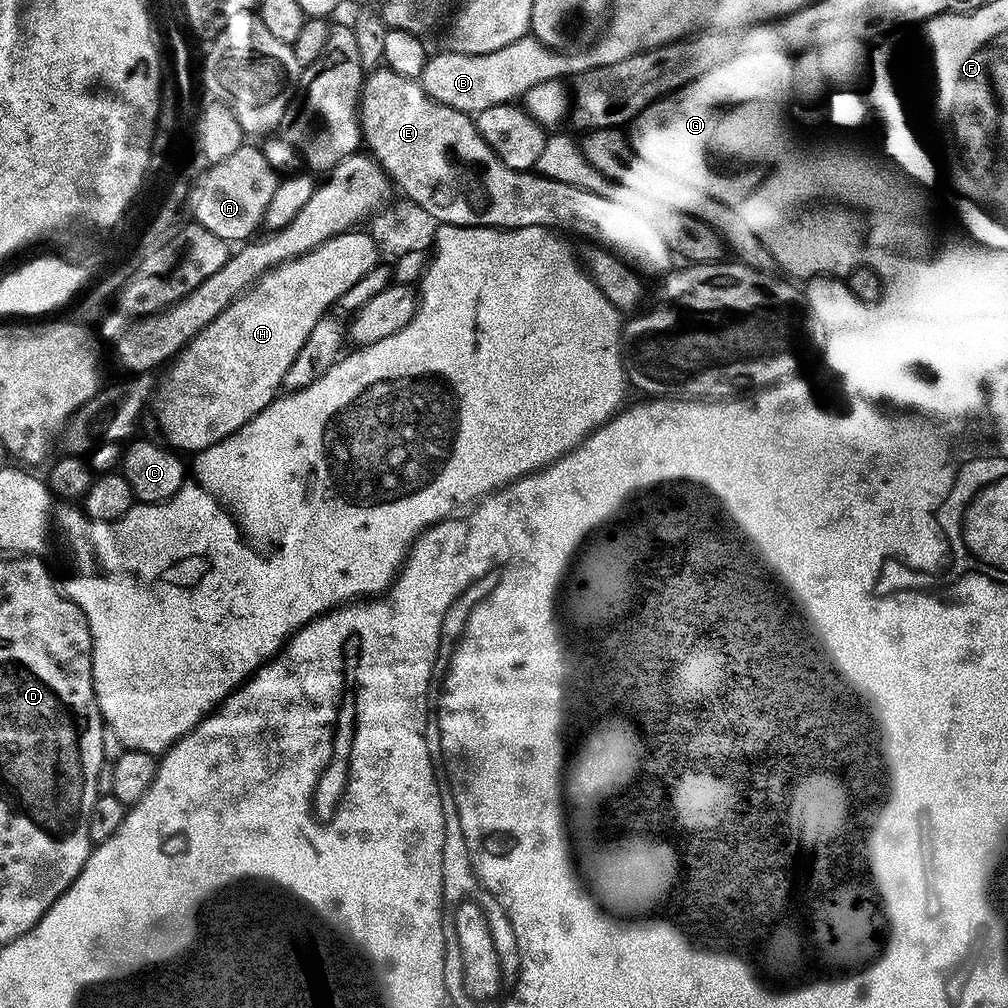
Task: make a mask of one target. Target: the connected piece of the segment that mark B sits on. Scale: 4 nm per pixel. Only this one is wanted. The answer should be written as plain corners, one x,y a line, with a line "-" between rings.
529,34
520,40
510,42
510,46
502,46
502,50
494,50
490,54
466,54
445,50
429,55
424,72
419,76
426,94
439,104
450,106
459,112
475,114
495,104
516,102
529,92
538,82
559,80
569,73
581,71
582,64
576,56
564,57
563,51
547,48
541,40

